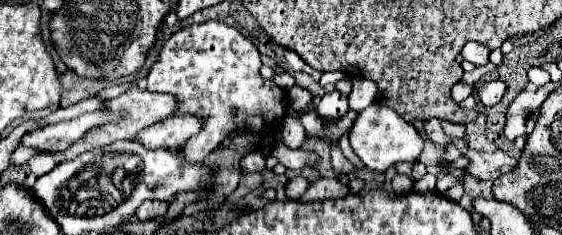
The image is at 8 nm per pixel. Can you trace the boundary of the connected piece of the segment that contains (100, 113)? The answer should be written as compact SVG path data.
M96 110L90 114L82 114L74 120L54 122L54 124L46 124L42 128L36 128L36 130L22 136L20 146L42 150L42 152L66 150L68 146L72 146L76 140L80 140L92 128L104 126L108 122L110 122L110 112L108 110Z

